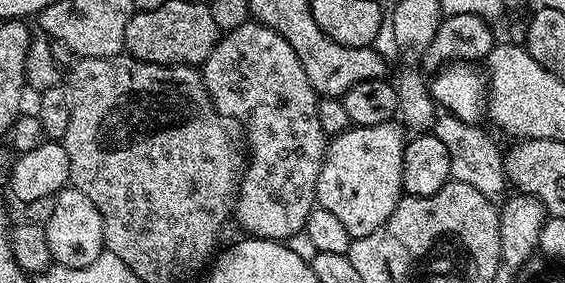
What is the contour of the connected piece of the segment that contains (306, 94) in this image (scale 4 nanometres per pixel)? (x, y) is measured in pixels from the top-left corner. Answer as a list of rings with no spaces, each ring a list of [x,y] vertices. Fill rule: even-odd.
[[[249,21],[243,23],[238,29],[227,32],[221,38],[215,49],[210,53],[210,57],[204,60],[202,74],[208,95],[211,97],[213,105],[216,106],[216,112],[223,115],[225,120],[233,121],[232,119],[237,119],[244,126],[244,139],[248,142],[248,151],[246,147],[246,166],[242,171],[242,178],[236,192],[234,204],[234,219],[240,222],[240,227],[244,230],[243,234],[254,239],[287,241],[292,235],[303,232],[313,207],[317,206],[316,186],[318,185],[318,173],[322,169],[322,161],[324,160],[326,137],[322,133],[322,125],[318,125],[318,96],[316,90],[310,85],[310,77],[306,77],[306,69],[302,69],[302,61],[298,61],[298,53],[294,53],[294,49],[290,49],[286,37],[274,33],[274,29],[255,21]]]

